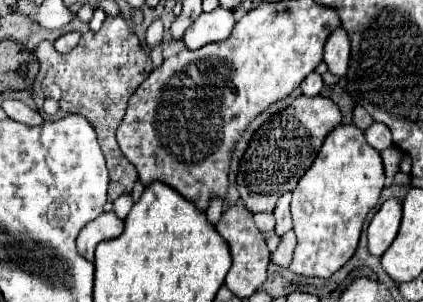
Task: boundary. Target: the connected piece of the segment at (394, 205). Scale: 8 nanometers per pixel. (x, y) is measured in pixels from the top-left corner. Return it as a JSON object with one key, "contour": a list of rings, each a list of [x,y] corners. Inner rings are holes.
{"contour":[[[389,198],[387,202],[383,202],[383,206],[369,222],[369,228],[367,228],[369,254],[381,256],[391,246],[391,242],[397,236],[399,222],[401,222],[401,202],[395,198]]]}

